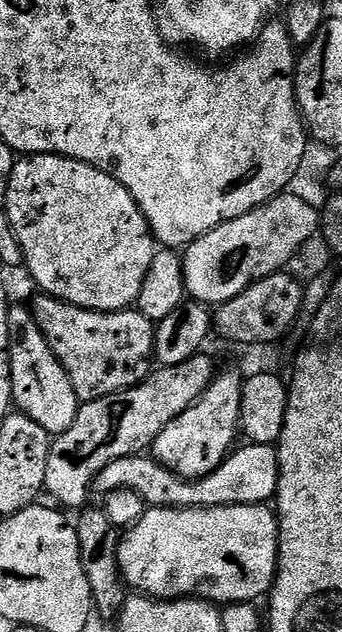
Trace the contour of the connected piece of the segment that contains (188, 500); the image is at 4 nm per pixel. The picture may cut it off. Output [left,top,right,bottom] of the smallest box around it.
[93,443,279,508]

